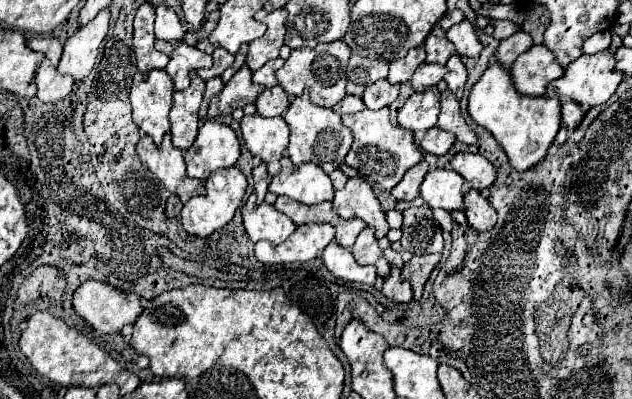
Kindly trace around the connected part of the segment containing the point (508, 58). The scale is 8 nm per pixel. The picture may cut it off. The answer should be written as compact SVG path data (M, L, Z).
M519 30L513 36L501 40L501 44L497 48L497 54L495 54L497 56L497 62L503 64L503 66L511 66L517 60L517 56L523 54L525 50L529 50L531 46L533 46L531 34Z

